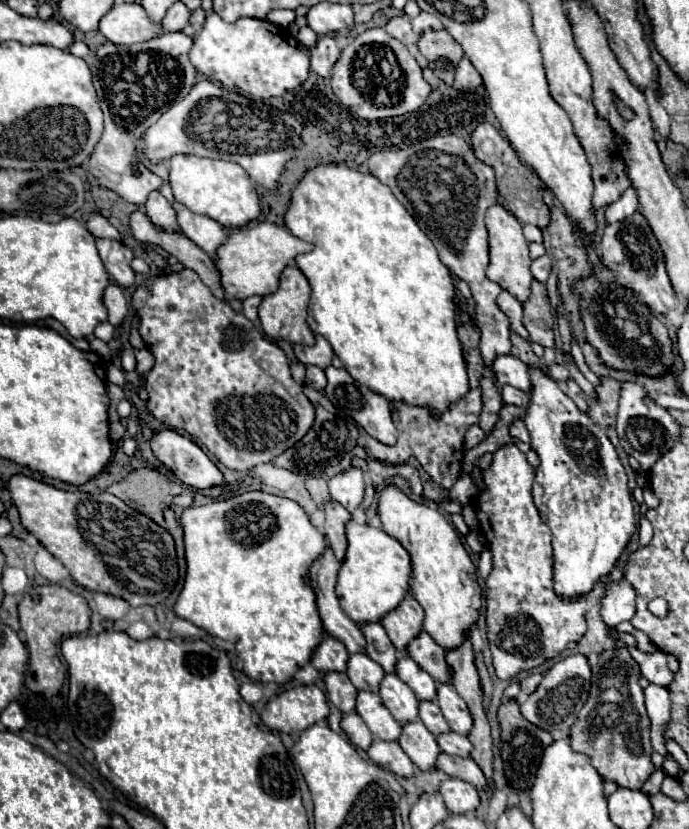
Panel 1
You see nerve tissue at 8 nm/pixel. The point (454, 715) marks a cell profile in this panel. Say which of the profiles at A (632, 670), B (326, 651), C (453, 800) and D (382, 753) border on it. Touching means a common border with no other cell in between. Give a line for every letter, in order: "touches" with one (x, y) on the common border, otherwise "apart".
A: apart
B: apart
C: apart
D: apart

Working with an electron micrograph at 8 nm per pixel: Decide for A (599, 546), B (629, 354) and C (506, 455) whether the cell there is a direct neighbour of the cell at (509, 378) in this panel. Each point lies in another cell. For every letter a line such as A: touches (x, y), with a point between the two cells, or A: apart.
A: touches (530, 379)
B: apart
C: apart

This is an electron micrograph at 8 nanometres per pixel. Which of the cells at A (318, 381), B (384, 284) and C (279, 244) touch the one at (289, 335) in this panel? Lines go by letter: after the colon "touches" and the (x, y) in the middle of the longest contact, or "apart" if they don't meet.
A: apart
B: touches (309, 296)
C: touches (279, 280)

